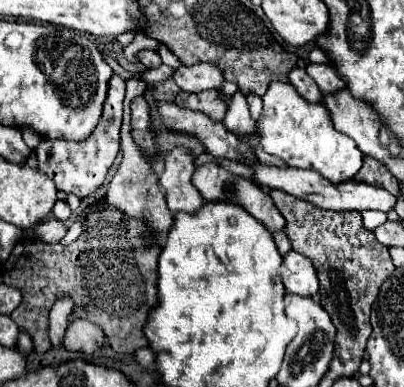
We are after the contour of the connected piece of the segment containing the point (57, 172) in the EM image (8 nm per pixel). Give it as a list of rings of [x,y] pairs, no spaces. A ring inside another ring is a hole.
[[[113,74],[109,82],[109,94],[103,104],[103,114],[93,130],[93,134],[85,140],[71,142],[71,140],[41,140],[37,146],[37,168],[45,172],[61,192],[75,194],[79,198],[89,198],[95,194],[103,182],[105,176],[119,152],[119,130],[121,130],[121,118],[123,118],[123,100],[125,100],[125,80],[119,74]]]

